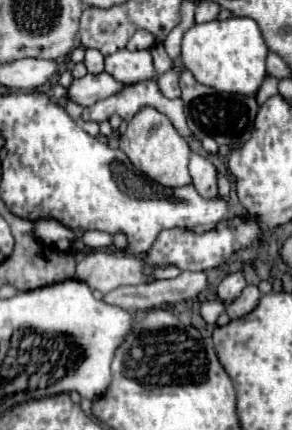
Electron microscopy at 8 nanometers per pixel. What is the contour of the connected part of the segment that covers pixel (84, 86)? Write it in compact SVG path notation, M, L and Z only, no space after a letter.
M100 73L100 75L86 75L82 79L74 79L68 91L68 97L78 101L82 107L94 105L98 99L106 99L118 91L122 91L126 83L118 83L110 73Z

